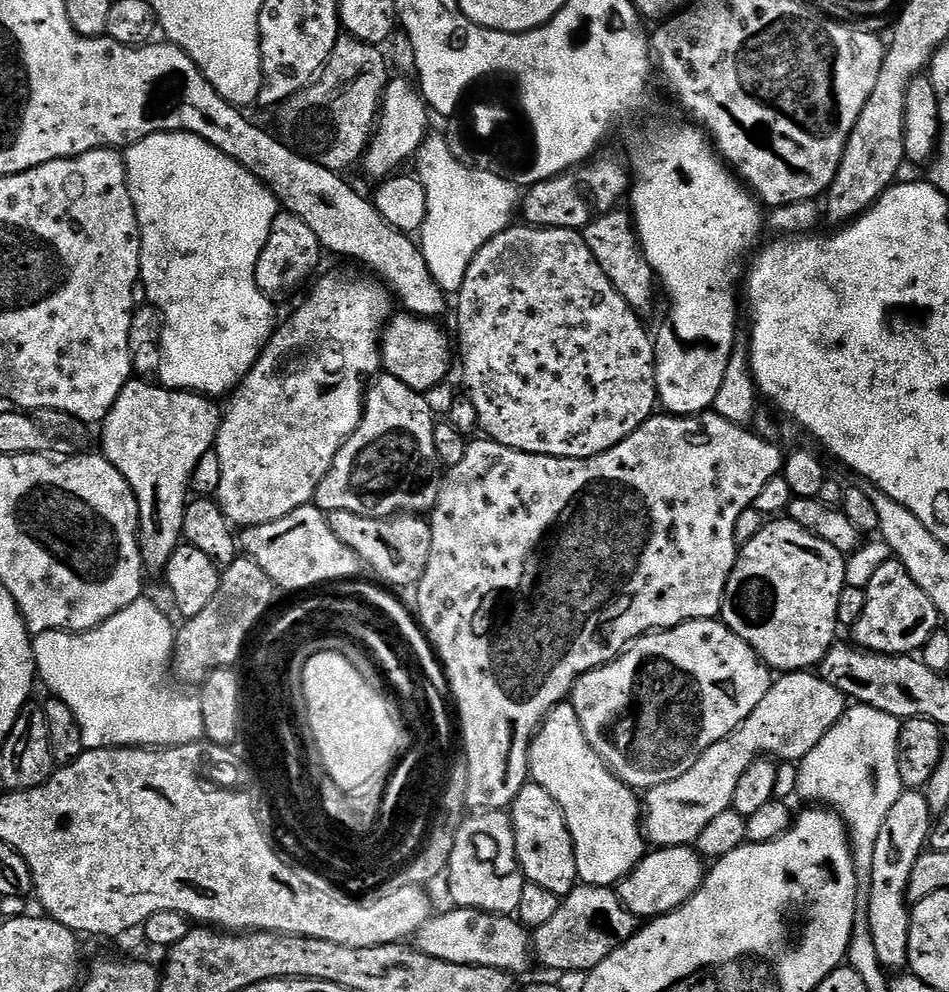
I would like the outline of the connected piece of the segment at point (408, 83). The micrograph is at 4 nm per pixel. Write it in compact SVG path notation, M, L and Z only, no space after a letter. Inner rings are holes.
M408 78L389 79L388 88L384 91L384 103L380 106L378 131L373 135L368 151L362 157L364 172L375 182L391 177L397 171L399 164L413 159L424 140L430 134L428 116L430 109L420 95L419 87ZM396 168L396 169L395 169Z

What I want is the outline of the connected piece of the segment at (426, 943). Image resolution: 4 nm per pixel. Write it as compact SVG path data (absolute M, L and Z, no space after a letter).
M449 907L449 912L433 915L416 931L414 947L429 958L438 958L442 962L454 962L458 966L490 966L494 970L502 970L513 974L521 974L528 968L528 959L534 953L530 947L530 932L519 920L512 916L497 916L494 912L483 912L473 908Z

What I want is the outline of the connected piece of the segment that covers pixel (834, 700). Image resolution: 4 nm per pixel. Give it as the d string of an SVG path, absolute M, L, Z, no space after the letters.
M815 671L785 672L773 679L772 688L754 706L754 714L746 718L722 742L714 742L682 778L647 789L642 796L644 838L656 848L682 848L695 845L698 834L722 810L731 808L738 781L755 760L775 758L799 762L822 742L826 730L842 718L846 707L844 693Z

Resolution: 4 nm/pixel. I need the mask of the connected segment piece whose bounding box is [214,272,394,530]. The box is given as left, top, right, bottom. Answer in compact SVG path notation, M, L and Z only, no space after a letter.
M332 272L329 276L322 277L313 286L312 293L301 302L300 309L285 324L283 321L273 331L264 351L256 359L256 365L246 374L246 378L236 387L236 391L231 393L230 399L227 401L227 403L229 402L228 408L226 404L223 409L214 449L218 454L218 462L222 462L222 486L218 486L214 499L226 514L229 524L237 529L257 528L259 524L269 524L278 518L286 518L286 514L298 510L303 504L313 503L318 486L322 482L322 478L326 478L338 450L342 450L342 446L350 438L350 434L354 434L354 430L360 425L361 418L364 417L364 397L368 385L382 368L380 346L388 321L394 315L394 309L392 309L394 296L379 279L368 274L363 275L347 276L344 272Z

